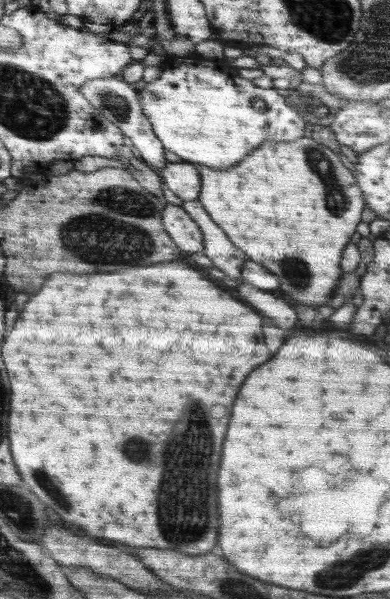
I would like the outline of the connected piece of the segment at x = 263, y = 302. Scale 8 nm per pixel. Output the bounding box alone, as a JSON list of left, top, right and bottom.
[237,281,297,329]

